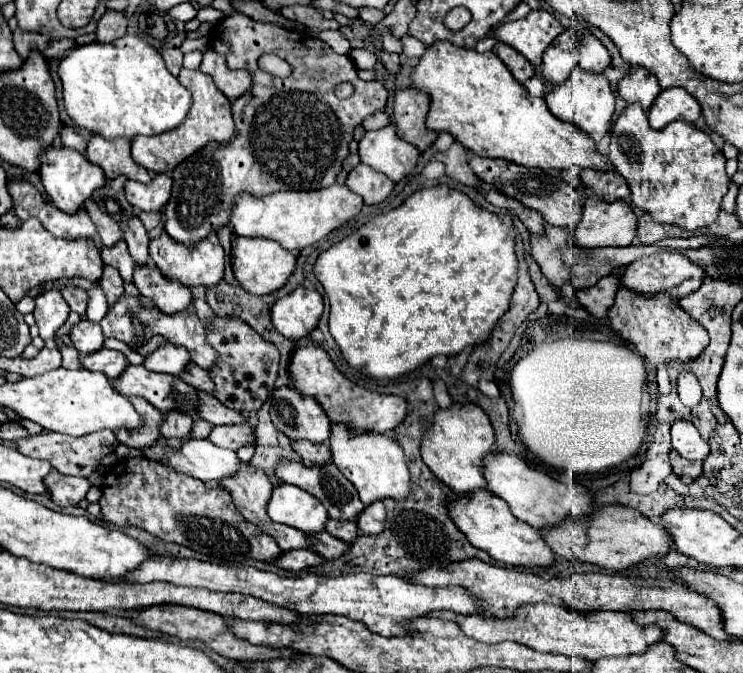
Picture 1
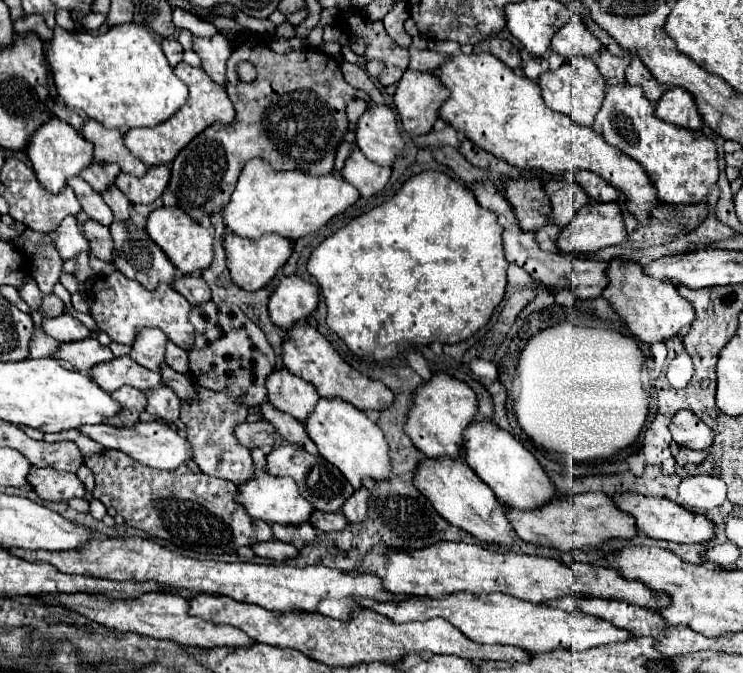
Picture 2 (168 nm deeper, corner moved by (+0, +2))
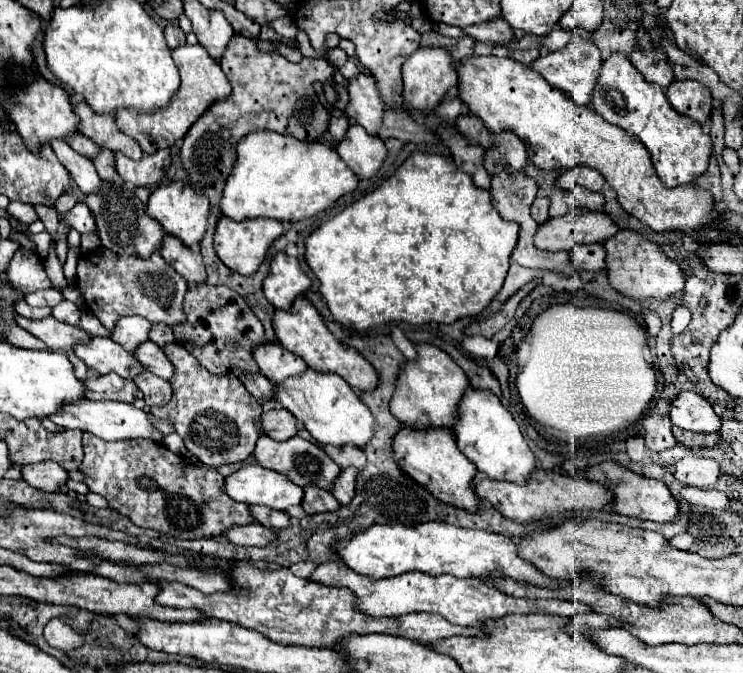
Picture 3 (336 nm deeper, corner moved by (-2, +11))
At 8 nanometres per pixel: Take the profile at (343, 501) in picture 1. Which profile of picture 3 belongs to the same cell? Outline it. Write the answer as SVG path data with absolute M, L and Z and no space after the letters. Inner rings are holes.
M261 434L259 440L257 440L257 446L253 450L253 456L255 456L255 460L257 460L259 466L285 474L297 486L315 484L319 488L329 490L331 484L333 484L333 480L335 480L335 476L339 476L339 472L341 472L341 468L327 456L327 452L321 446L317 446L313 442L307 442L301 436L293 436L293 438L285 440L285 442L277 442L277 440Z

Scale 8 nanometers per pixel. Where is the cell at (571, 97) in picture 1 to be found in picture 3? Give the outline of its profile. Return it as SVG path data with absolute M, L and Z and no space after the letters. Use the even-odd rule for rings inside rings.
M575 36L563 50L555 50L555 52L547 52L547 54L539 56L531 64L531 68L537 70L551 86L567 92L577 104L587 106L591 102L591 92L593 92L595 80L599 78L601 52L593 42L589 42L589 40L581 38L581 36Z

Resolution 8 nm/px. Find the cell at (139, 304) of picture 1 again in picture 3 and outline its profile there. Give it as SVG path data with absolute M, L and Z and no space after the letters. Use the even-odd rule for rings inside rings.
M107 248L87 252L77 264L77 288L89 310L107 330L113 330L121 316L143 316L149 322L163 322L169 326L183 322L181 306L187 292L187 282L171 264L163 260L159 252L153 252L149 258L119 256Z

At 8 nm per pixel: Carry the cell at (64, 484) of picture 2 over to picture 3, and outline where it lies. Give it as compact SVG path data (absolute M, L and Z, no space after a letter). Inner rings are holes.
M51 460L27 464L21 468L21 474L23 474L23 480L27 484L31 484L31 488L47 490L47 492L55 492L69 478L69 474L59 464L55 464Z

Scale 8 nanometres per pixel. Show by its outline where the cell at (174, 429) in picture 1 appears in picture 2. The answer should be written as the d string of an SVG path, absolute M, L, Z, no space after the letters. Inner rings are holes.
M169 387L151 389L147 393L147 401L149 401L147 413L151 413L153 417L161 417L167 423L175 423L179 419L181 399Z

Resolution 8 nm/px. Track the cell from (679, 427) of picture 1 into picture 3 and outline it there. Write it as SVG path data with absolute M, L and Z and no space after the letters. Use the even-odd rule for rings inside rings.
M681 392L671 402L671 422L691 432L719 432L721 418L697 392Z

